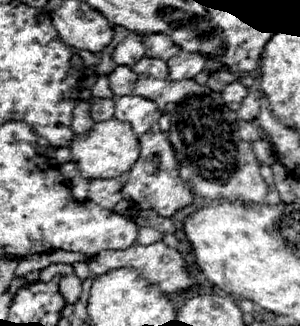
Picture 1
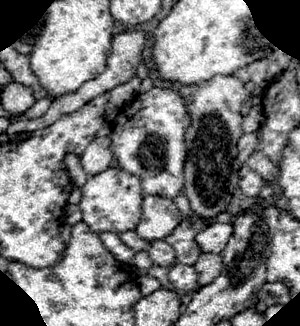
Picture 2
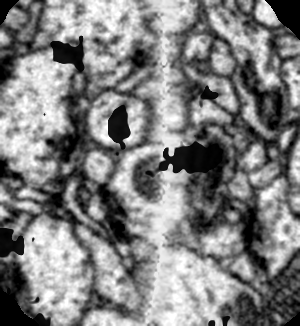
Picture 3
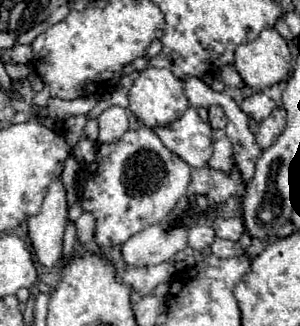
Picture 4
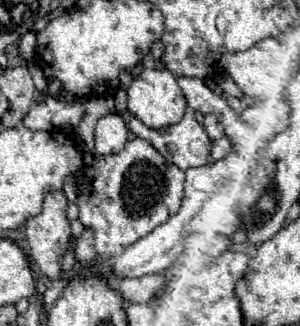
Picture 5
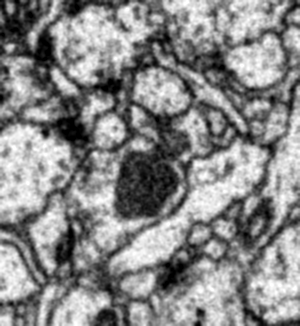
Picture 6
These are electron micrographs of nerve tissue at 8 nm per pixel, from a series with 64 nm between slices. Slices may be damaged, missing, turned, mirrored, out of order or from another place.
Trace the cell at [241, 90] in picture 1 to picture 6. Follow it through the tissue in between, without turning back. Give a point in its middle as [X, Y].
[223, 228]

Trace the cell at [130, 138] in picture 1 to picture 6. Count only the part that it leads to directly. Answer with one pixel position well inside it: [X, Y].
[161, 92]

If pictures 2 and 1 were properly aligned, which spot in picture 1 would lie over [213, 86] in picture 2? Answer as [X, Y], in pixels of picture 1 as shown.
[238, 200]

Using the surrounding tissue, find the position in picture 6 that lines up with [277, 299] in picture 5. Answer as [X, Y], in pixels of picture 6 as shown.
[274, 302]

